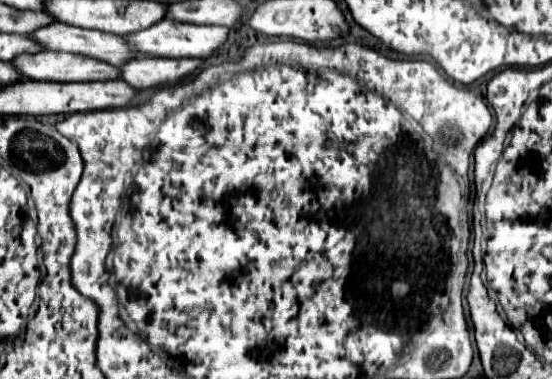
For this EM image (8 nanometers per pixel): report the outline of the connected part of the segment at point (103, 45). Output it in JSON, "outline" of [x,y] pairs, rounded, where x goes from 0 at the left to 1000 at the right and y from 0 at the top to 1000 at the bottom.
{"outline":[[[89,61],[53,87],[53,103],[63,108],[82,135],[121,135],[136,145],[154,145],[179,156],[187,166],[201,166],[212,177],[219,156],[234,156],[234,145],[248,145],[226,124],[226,103],[168,77],[150,71],[118,71],[114,61]]]}

